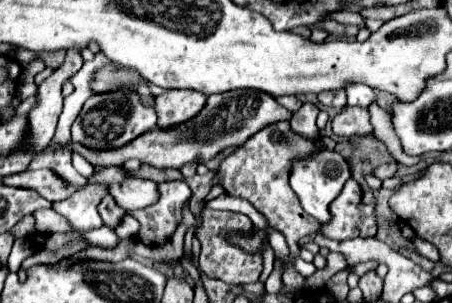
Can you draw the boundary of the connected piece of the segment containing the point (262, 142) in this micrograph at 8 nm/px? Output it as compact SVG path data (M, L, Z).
M273 122L265 128L261 128L257 134L253 134L233 154L225 156L211 182L211 184L221 184L229 196L251 202L265 216L269 228L279 230L285 236L290 249L290 258L285 266L285 271L291 273L296 273L294 259L300 254L297 240L303 236L317 234L317 230L321 228L319 222L315 222L315 218L311 218L299 206L299 198L295 198L295 192L289 186L291 164L295 160L309 158L317 148L319 148L319 142L299 136L297 132L291 130L289 122Z

